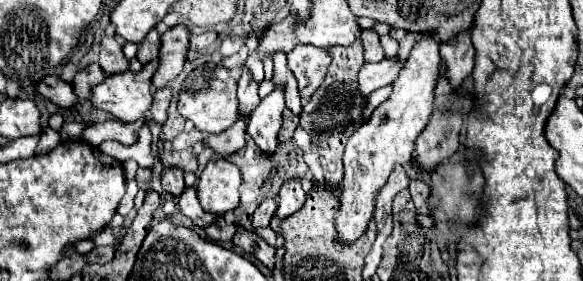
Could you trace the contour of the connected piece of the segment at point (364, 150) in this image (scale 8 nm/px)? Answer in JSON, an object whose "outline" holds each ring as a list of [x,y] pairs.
{"outline":[[[432,35],[424,37],[414,45],[400,77],[394,81],[394,91],[380,107],[376,107],[366,125],[356,129],[348,139],[344,151],[344,185],[340,195],[340,209],[336,215],[336,239],[340,243],[352,243],[368,229],[376,207],[376,191],[384,187],[392,169],[402,165],[410,181],[420,179],[412,165],[414,141],[428,125],[434,113],[434,87],[438,79],[438,67],[442,59],[438,53],[438,43]]]}

